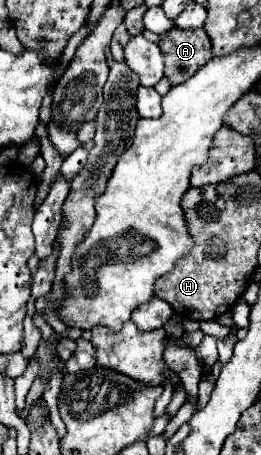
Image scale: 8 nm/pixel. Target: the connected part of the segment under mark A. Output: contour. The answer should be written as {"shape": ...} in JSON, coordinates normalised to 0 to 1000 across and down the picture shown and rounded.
{"shape":[[[663,59],[609,77],[609,108],[632,121],[632,169],[655,187],[686,187],[747,165],[808,125],[808,95],[778,64],[701,68]]]}

